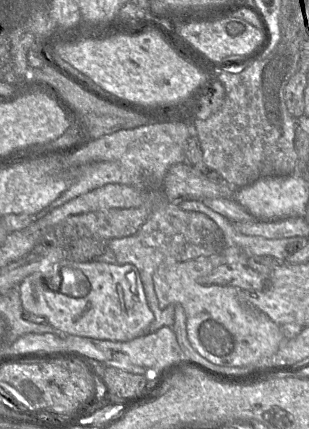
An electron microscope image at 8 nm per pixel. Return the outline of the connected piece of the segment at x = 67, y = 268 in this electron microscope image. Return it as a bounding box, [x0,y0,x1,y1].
[18,255,154,342]

